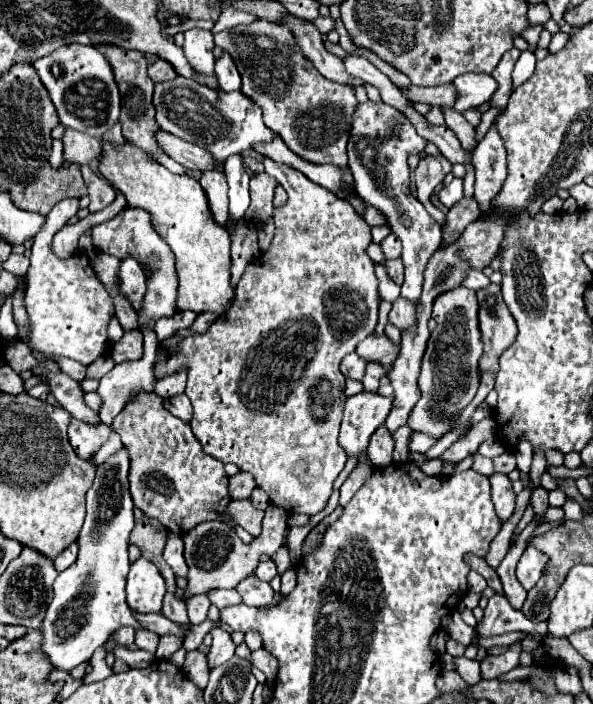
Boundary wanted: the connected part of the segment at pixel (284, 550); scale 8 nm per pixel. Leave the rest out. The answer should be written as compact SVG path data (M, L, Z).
M283 545L271 559L276 563L279 575L282 575L292 565L289 550L286 545Z

